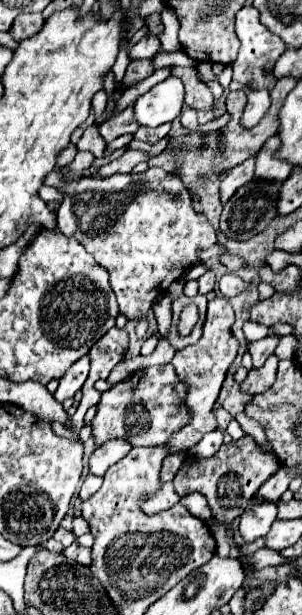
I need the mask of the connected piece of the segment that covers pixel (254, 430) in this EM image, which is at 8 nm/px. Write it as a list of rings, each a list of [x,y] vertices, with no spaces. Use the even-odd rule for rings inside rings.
[[[245,412],[237,414],[237,416],[235,416],[235,420],[241,424],[241,428],[245,430],[245,434],[249,434],[249,436],[255,436],[255,438],[257,438],[257,444],[259,444],[259,446],[263,446],[263,448],[271,450],[271,446],[269,446],[269,444],[267,444],[267,440],[265,440],[265,432],[263,432],[263,428],[261,428],[255,420],[247,418],[247,416],[245,416]]]

